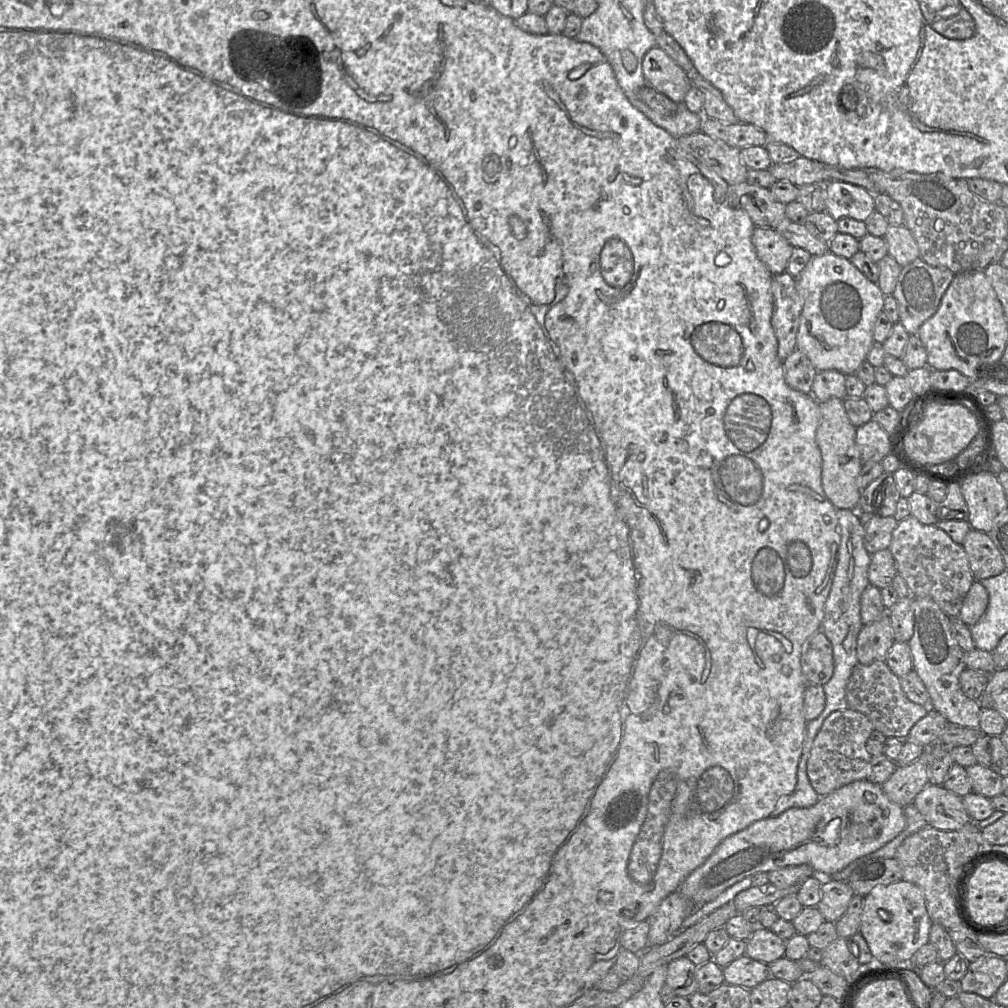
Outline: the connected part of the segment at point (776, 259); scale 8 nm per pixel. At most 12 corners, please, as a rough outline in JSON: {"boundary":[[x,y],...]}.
{"boundary":[[755,227],[752,244],[773,275],[786,271],[793,247],[778,231]]}

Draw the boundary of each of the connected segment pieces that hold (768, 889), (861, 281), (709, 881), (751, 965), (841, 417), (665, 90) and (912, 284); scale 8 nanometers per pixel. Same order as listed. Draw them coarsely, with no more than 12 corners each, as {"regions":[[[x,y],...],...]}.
{"regions":[[[768,883],[750,887],[733,900],[736,913],[775,905],[797,895],[799,887],[777,888]],[[813,256],[795,279],[796,348],[855,374],[885,295],[849,259]],[[854,781],[730,835],[677,891],[747,877],[826,879],[892,841],[904,807]],[[746,954],[723,968],[724,982],[753,989],[770,977]],[[843,399],[819,403],[822,487],[858,511],[862,468]],[[655,46],[642,61],[646,84],[681,105],[687,73]],[[920,257],[892,296],[909,335],[935,314],[954,276]]]}

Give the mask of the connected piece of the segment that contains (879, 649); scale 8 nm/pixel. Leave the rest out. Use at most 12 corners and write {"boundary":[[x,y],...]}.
{"boundary":[[885,613],[861,628],[858,663],[885,661],[894,642]]}

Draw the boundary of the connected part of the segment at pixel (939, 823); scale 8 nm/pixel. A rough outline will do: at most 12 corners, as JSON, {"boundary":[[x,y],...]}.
{"boundary":[[928,784],[913,803],[928,826],[953,831],[973,823],[963,797]]}

